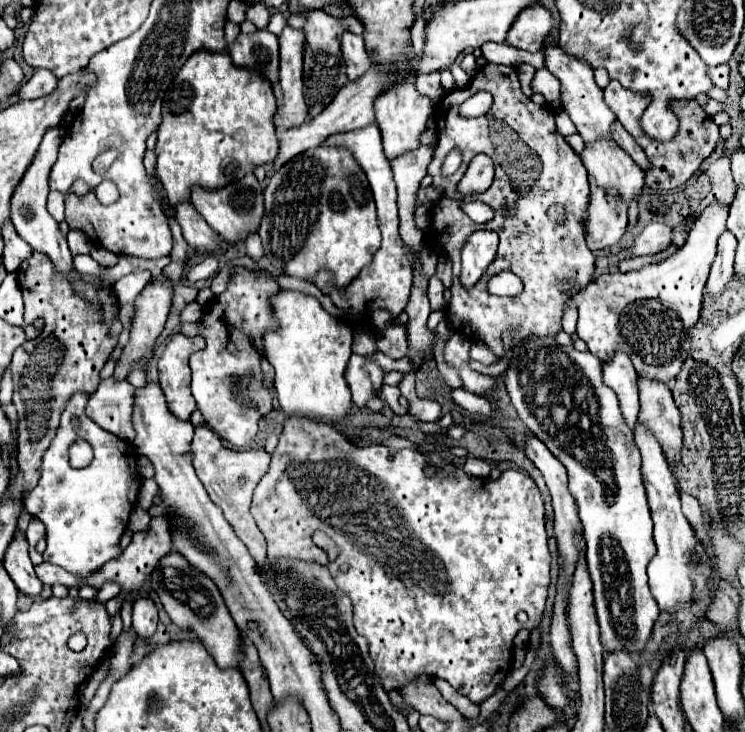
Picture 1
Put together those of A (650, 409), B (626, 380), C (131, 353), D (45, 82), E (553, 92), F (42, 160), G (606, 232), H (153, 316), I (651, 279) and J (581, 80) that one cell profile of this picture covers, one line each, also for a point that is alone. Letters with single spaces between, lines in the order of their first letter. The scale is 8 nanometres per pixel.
A
B
C H
D
E
F
G
I
J

